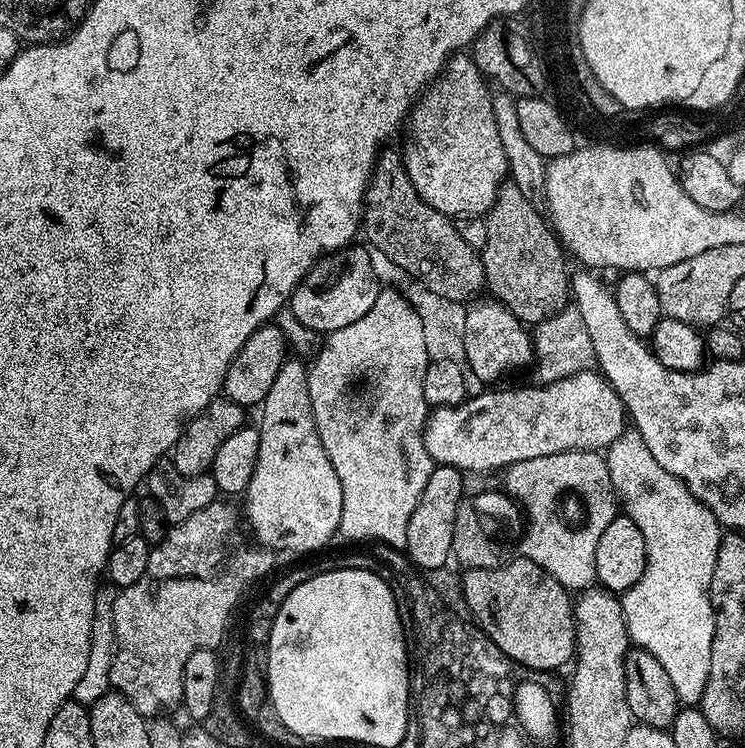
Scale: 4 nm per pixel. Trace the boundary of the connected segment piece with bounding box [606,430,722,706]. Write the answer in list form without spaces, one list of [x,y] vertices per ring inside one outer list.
[[[626,430],[606,450],[612,485],[622,505],[623,515],[628,516],[642,530],[646,538],[648,565],[642,578],[626,593],[623,593],[624,621],[628,623],[628,639],[635,647],[645,648],[658,662],[662,662],[681,705],[699,705],[710,678],[710,654],[716,633],[716,609],[712,606],[712,575],[720,550],[722,526],[714,514],[670,470],[658,466],[654,454],[642,442],[640,433]]]

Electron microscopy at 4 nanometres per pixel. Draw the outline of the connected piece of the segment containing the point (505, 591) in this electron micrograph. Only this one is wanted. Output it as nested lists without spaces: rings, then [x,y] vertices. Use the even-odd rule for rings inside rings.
[[[523,558],[515,559],[488,572],[481,568],[467,569],[461,582],[463,603],[480,623],[479,631],[496,643],[516,666],[530,668],[533,673],[555,673],[563,664],[571,665],[576,655],[573,597],[542,566]]]

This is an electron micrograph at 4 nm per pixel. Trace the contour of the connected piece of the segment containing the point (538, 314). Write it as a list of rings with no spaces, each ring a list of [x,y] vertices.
[[[511,182],[501,184],[494,206],[486,213],[486,246],[479,249],[487,291],[505,304],[525,326],[535,326],[563,312],[570,304],[569,257],[545,213]]]

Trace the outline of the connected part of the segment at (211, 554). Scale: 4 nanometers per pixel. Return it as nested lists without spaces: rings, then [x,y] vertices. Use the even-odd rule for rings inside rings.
[[[217,498],[210,506],[202,506],[202,510],[190,514],[190,518],[186,518],[181,524],[171,525],[164,541],[153,547],[150,562],[146,565],[146,574],[142,574],[142,578],[138,578],[138,582],[134,582],[134,586],[126,586],[116,593],[116,601],[114,602],[116,653],[114,654],[114,662],[110,666],[110,682],[112,688],[122,693],[130,702],[130,706],[134,706],[134,710],[138,710],[138,714],[142,714],[146,718],[159,717],[161,714],[167,713],[164,712],[167,708],[179,709],[181,707],[182,670],[186,670],[186,658],[190,658],[190,654],[194,654],[194,650],[199,648],[219,649],[219,644],[224,640],[224,631],[228,628],[228,619],[231,618],[232,611],[235,610],[236,603],[239,602],[240,595],[244,592],[244,587],[251,580],[266,575],[276,564],[277,553],[273,549],[265,548],[263,544],[255,543],[250,539],[249,533],[242,527],[241,509],[237,505],[236,508],[232,504],[223,504],[223,499]]]

